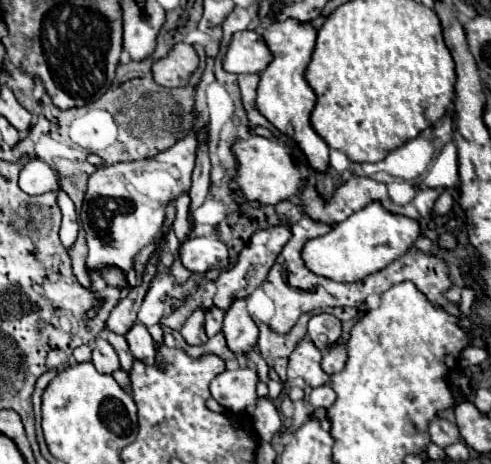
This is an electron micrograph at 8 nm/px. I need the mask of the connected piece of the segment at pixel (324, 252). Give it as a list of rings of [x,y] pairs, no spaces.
[[[370,202],[360,212],[352,214],[344,222],[332,226],[332,230],[324,236],[312,238],[302,248],[304,264],[310,272],[336,280],[336,282],[356,282],[368,274],[374,274],[408,252],[414,240],[420,234],[420,226],[416,220],[390,214],[382,208],[380,202]]]

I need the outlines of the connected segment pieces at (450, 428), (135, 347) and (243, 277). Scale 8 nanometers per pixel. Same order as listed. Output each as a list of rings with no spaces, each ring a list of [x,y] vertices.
[[[436,416],[430,424],[428,424],[428,432],[430,432],[430,438],[434,444],[438,444],[440,448],[446,448],[454,442],[460,440],[460,432],[456,428],[454,422],[446,420],[446,418],[440,418]]]
[[[134,324],[132,330],[128,330],[126,334],[126,340],[130,344],[130,350],[134,354],[134,358],[142,360],[144,364],[152,364],[154,362],[154,354],[156,354],[156,348],[154,348],[154,340],[152,336],[148,334],[146,326],[144,324]]]
[[[272,226],[272,228],[266,228],[266,230],[258,230],[256,234],[252,234],[252,238],[248,240],[248,246],[244,246],[244,250],[240,250],[240,258],[238,262],[228,268],[228,270],[222,270],[222,274],[218,276],[216,280],[216,296],[214,296],[214,306],[226,310],[230,306],[232,300],[236,298],[246,298],[250,296],[266,278],[268,270],[272,268],[272,264],[276,262],[280,250],[284,248],[284,244],[290,240],[290,228],[288,226]]]

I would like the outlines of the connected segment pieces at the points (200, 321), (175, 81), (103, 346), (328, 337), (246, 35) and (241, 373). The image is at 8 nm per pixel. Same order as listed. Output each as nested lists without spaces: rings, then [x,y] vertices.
[[[196,308],[188,320],[184,322],[180,334],[188,344],[202,344],[206,342],[206,332],[204,332],[204,308]]]
[[[178,42],[172,50],[152,64],[152,76],[160,86],[184,86],[198,66],[198,54],[190,44]]]
[[[96,338],[94,342],[94,350],[92,350],[92,364],[96,366],[98,372],[106,372],[106,374],[112,374],[114,370],[120,368],[120,362],[116,358],[116,352],[114,348],[110,346],[108,340],[104,338]]]
[[[316,314],[308,322],[308,336],[320,350],[332,346],[340,338],[340,330],[340,320],[332,314]]]
[[[254,30],[236,32],[228,44],[228,52],[224,56],[224,70],[232,74],[246,72],[262,72],[272,60],[272,54],[262,40],[262,36]]]
[[[246,364],[218,374],[210,384],[210,392],[212,398],[224,408],[232,412],[252,414],[256,406],[256,382],[256,368],[252,364]]]

